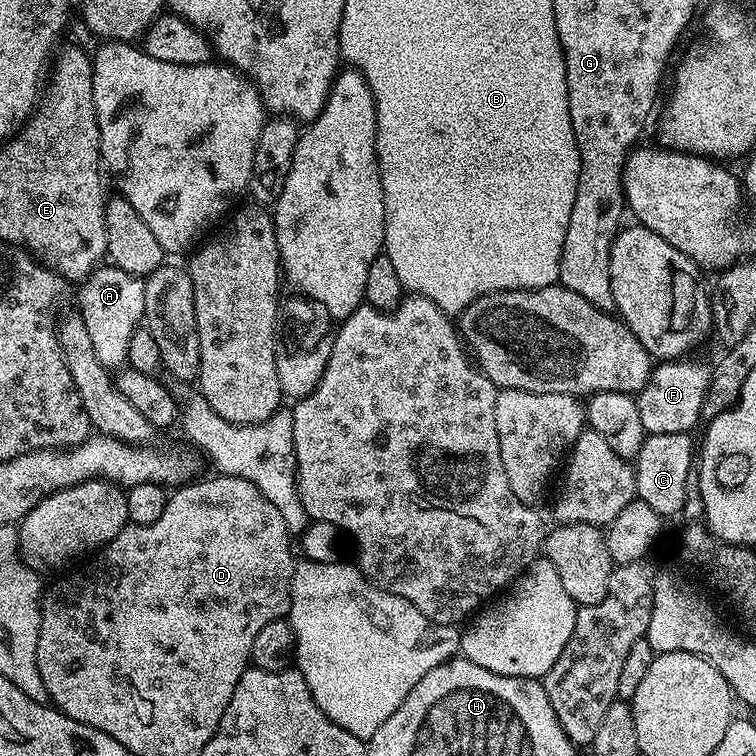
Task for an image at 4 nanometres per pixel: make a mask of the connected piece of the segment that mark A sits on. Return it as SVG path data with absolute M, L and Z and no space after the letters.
M102 266L87 277L79 288L78 314L86 322L86 331L90 333L94 351L98 353L98 362L110 370L119 369L127 361L130 338L144 319L144 280L126 274L126 270L115 266Z

